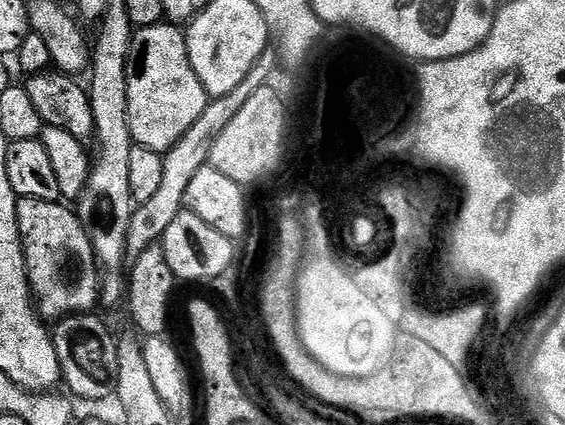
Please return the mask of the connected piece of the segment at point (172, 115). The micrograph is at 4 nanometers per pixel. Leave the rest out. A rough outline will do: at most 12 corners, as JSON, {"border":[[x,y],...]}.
{"border":[[137,28],[130,135],[169,151],[208,104],[183,28]]}

